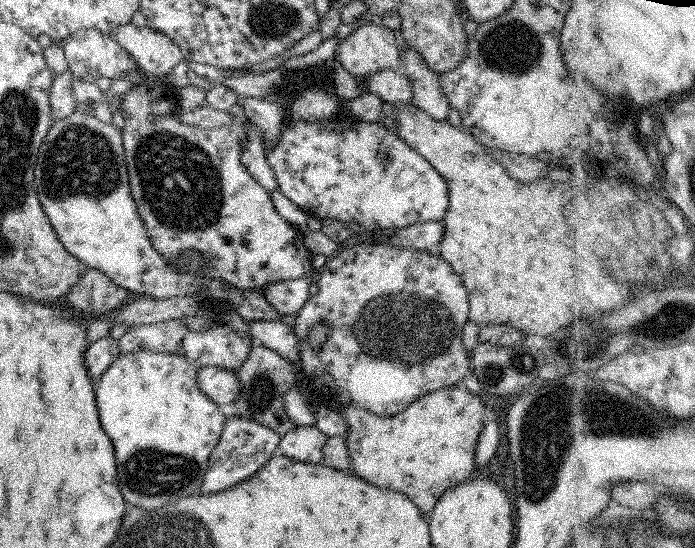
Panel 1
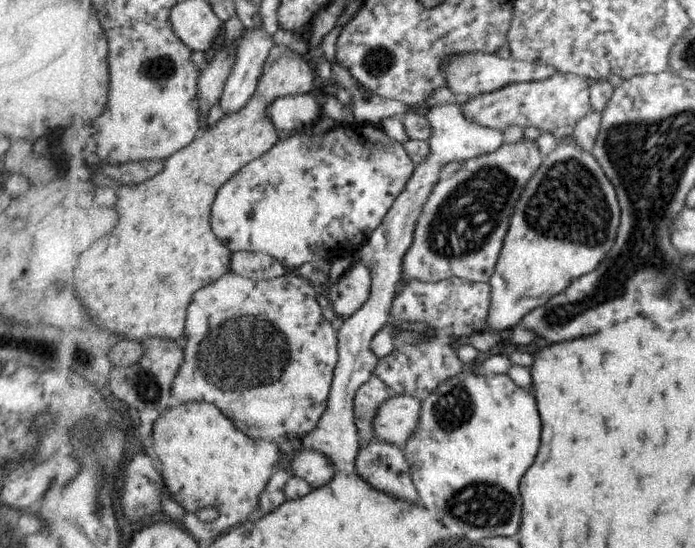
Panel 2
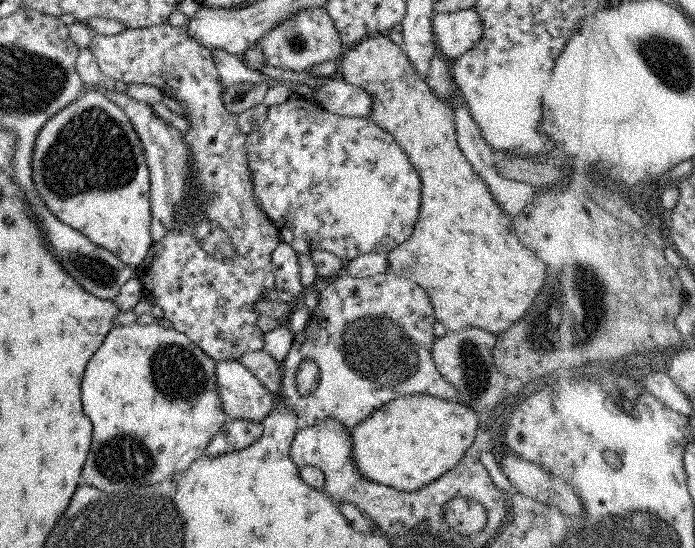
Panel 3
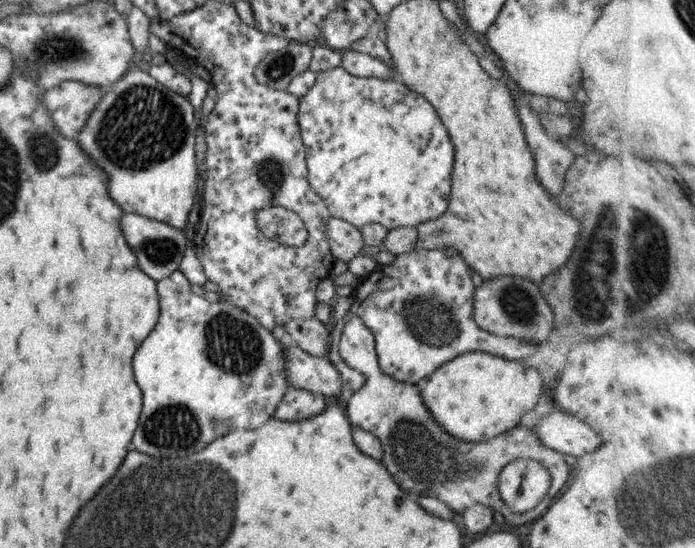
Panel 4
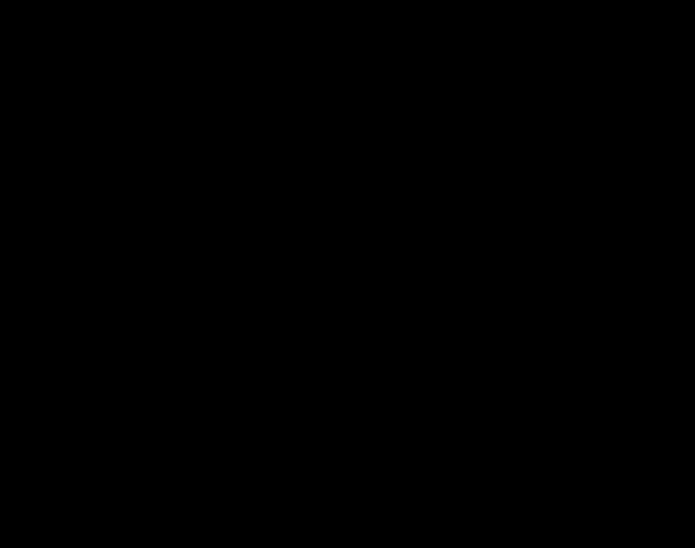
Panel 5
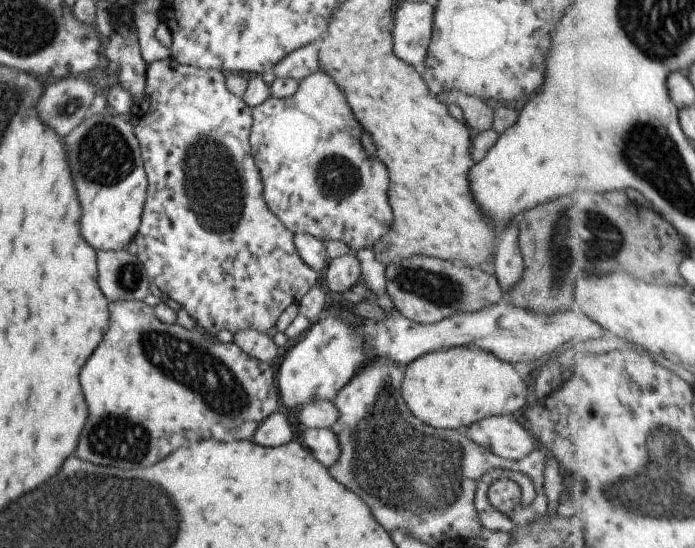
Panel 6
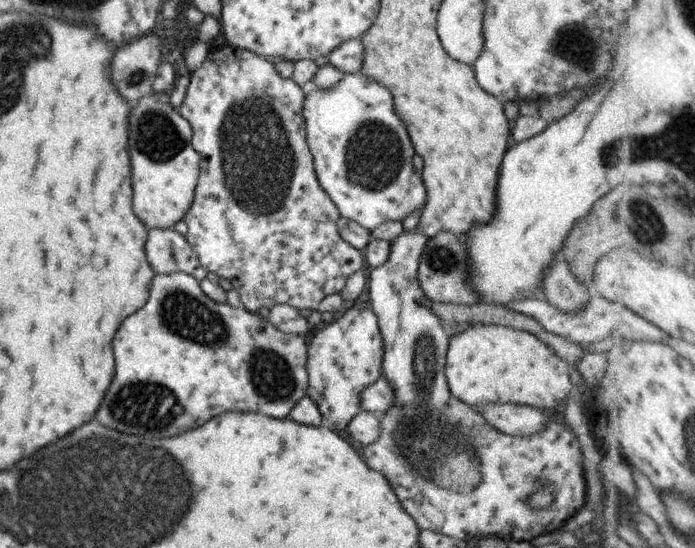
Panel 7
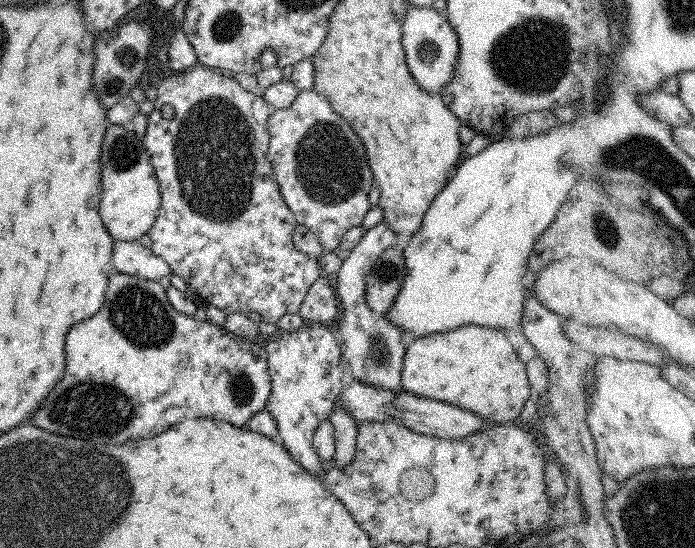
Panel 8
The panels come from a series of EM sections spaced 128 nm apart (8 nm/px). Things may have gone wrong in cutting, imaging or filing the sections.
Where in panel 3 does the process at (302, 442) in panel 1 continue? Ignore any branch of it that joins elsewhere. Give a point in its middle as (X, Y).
(329, 445)

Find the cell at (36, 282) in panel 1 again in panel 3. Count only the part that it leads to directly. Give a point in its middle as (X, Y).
(16, 73)

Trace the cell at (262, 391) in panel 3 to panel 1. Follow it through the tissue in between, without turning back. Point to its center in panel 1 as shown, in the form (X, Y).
(223, 386)

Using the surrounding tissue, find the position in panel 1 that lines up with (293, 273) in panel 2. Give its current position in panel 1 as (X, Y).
(356, 244)

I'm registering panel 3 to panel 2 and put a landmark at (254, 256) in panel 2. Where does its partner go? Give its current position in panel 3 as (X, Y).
(390, 249)

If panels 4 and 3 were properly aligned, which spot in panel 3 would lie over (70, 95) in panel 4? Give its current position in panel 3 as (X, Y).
(25, 115)

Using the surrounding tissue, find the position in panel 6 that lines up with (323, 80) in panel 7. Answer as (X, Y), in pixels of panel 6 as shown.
(273, 99)

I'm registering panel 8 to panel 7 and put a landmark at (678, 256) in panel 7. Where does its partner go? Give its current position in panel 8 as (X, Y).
(639, 269)

